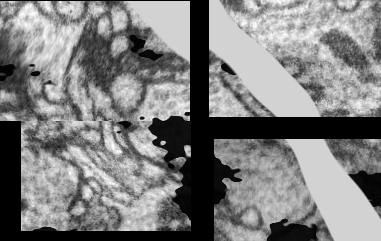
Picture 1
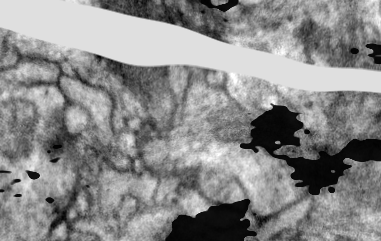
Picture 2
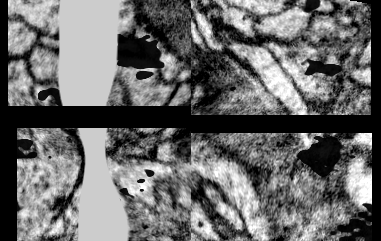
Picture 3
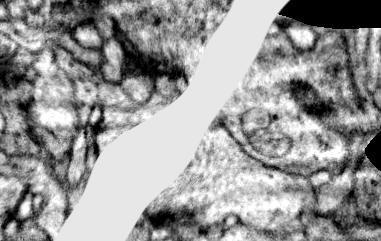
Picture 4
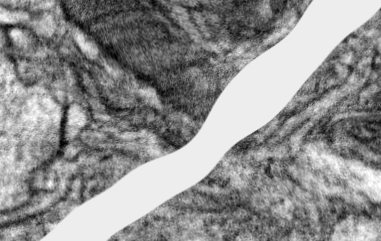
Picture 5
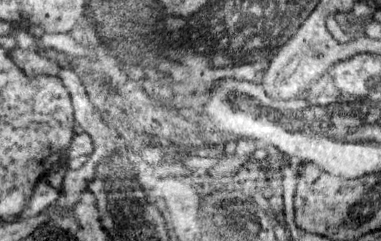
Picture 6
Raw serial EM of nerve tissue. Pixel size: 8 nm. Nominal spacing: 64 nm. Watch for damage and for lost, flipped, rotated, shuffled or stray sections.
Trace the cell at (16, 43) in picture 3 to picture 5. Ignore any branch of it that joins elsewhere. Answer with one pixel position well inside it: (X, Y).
(18, 35)

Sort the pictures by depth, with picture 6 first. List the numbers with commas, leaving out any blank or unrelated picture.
6, 5, 3, 2, 1, 4

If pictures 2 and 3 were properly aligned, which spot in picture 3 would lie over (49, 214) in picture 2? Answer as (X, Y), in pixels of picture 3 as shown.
(52, 206)

